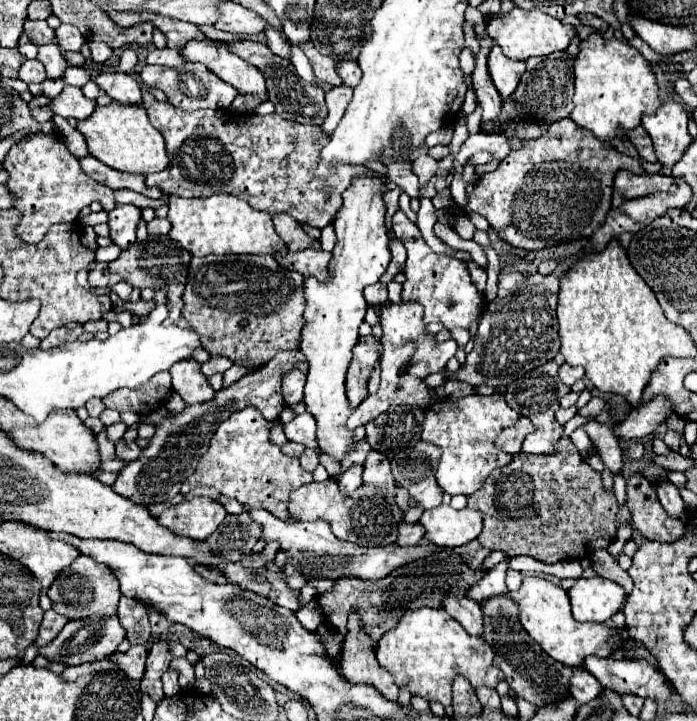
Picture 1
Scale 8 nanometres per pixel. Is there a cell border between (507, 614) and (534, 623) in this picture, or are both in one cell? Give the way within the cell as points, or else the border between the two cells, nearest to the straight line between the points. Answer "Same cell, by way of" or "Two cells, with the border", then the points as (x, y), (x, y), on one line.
Two cells, with the border (508, 593), (509, 597), (518, 605), (520, 610), (519, 619), (525, 631), (533, 639), (537, 640), (537, 643), (549, 657), (574, 668)

